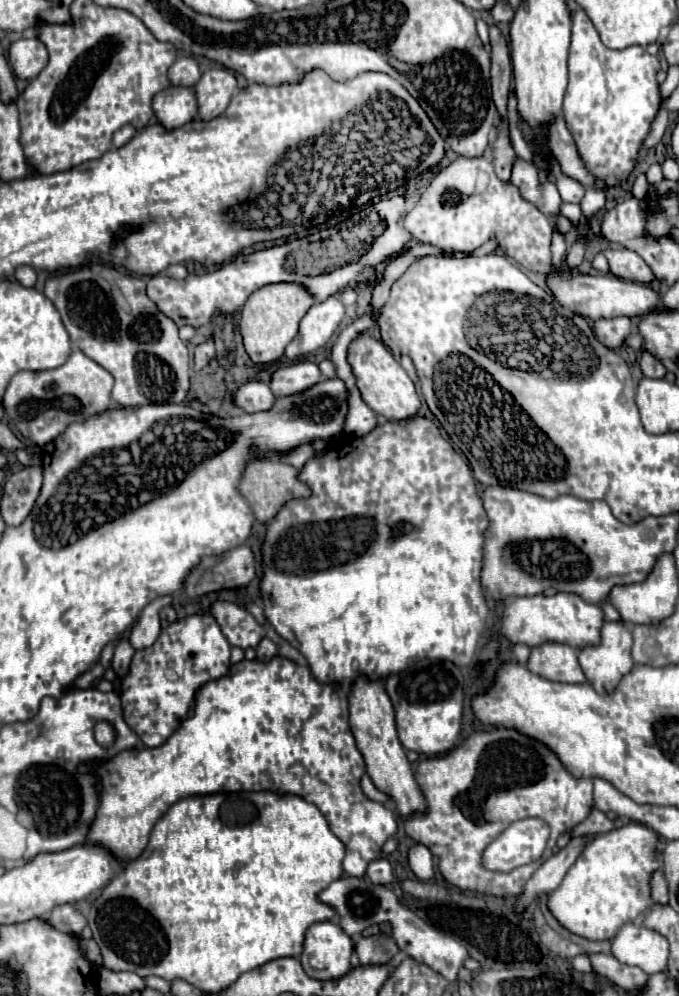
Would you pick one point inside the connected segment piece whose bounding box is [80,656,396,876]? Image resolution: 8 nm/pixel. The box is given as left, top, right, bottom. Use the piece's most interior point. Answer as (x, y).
(271, 727)

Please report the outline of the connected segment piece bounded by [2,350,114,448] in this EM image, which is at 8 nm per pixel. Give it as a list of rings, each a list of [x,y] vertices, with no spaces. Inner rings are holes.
[[[74,350],[60,368],[46,372],[18,372],[6,388],[2,406],[20,434],[28,440],[34,440],[34,444],[42,448],[60,436],[68,424],[84,422],[92,414],[108,410],[112,384],[114,378],[110,372],[106,372],[80,350]]]

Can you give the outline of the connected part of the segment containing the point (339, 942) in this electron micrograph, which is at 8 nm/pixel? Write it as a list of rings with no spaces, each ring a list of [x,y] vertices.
[[[318,922],[308,928],[300,962],[304,972],[316,980],[332,980],[344,976],[352,964],[354,944],[334,922]]]

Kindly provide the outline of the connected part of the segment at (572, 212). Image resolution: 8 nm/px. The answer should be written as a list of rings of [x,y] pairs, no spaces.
[[[562,202],[562,204],[560,204],[560,212],[562,212],[564,216],[568,216],[568,218],[574,222],[574,226],[578,226],[580,216],[582,216],[582,210],[580,210],[580,206],[578,206],[578,204],[568,204],[568,202]]]

